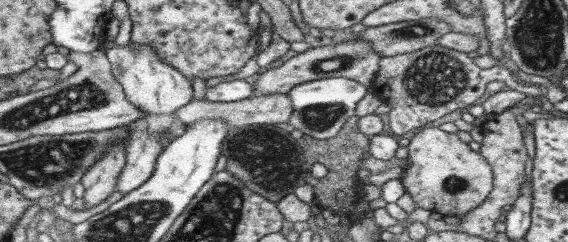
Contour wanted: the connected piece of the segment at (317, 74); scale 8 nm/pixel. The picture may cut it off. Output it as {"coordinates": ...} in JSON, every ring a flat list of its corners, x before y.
{"coordinates":[[363,39,344,41,336,45,325,45,325,47,315,47,315,49,311,48,305,51,305,53,299,53,280,67,268,67,268,70,259,75,257,81,253,83,253,88,255,88,255,95,287,93,291,87,301,85,305,81,329,78,333,75,354,79,369,88,369,85,372,87,374,85,381,59,382,54,372,51,372,44]]}

